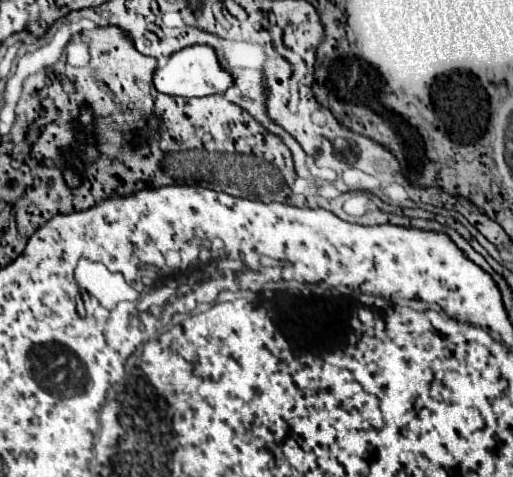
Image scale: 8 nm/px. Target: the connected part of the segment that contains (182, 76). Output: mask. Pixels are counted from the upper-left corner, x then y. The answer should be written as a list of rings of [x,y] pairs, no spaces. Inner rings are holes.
[[[196,44],[188,46],[176,54],[170,56],[170,60],[156,70],[154,74],[154,86],[158,92],[170,94],[170,96],[212,96],[212,94],[224,94],[228,86],[232,86],[232,74],[228,74],[216,56],[216,50],[208,44]]]

